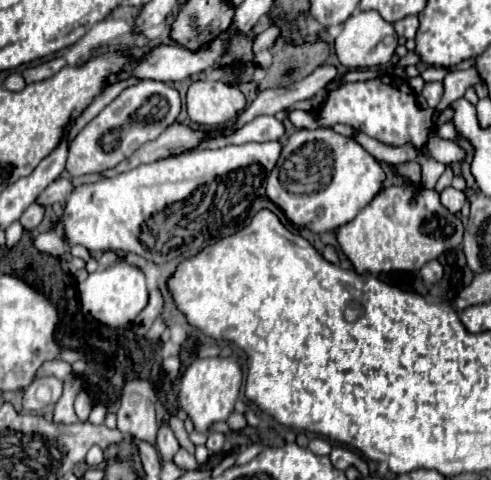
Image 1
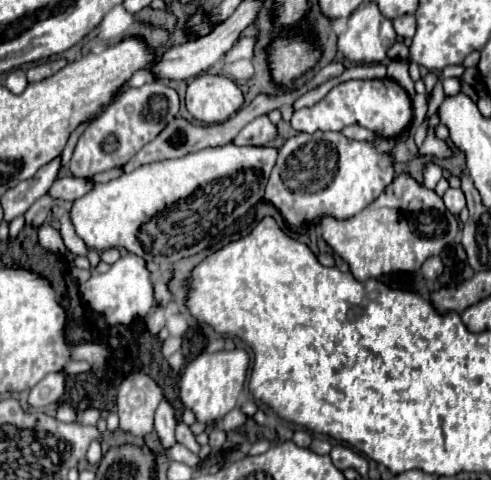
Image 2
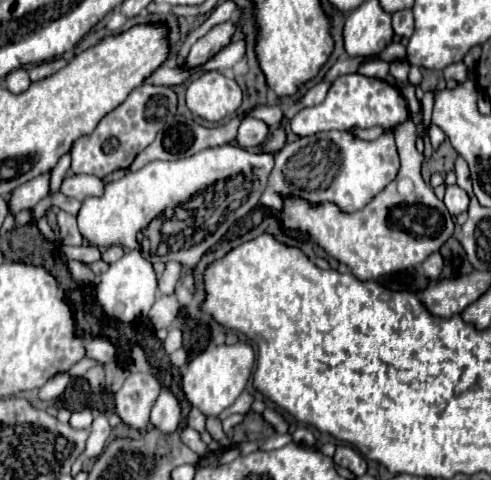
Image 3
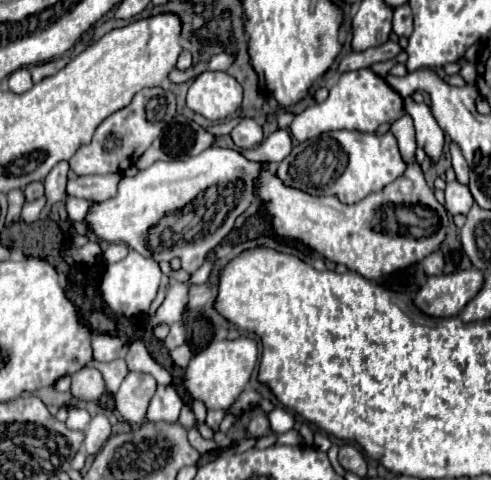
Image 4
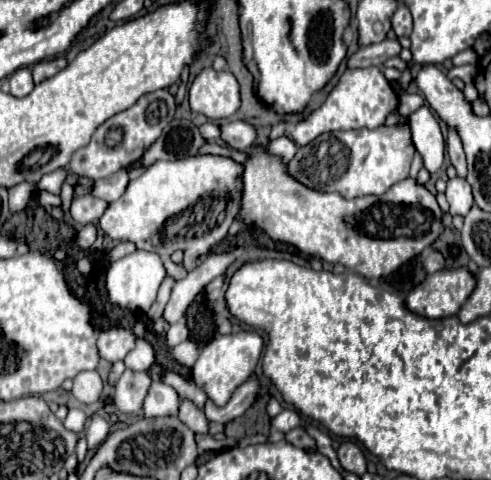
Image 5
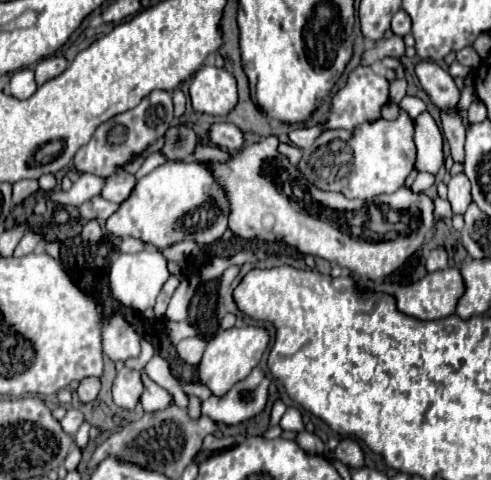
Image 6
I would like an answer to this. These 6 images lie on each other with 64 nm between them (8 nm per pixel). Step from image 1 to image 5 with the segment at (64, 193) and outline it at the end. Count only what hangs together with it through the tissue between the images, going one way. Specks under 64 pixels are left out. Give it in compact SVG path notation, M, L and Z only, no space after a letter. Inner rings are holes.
M120 170L120 172L112 174L112 176L94 180L92 196L98 196L98 198L102 198L106 202L116 202L124 194L124 188L128 186L128 182L130 182L128 170Z

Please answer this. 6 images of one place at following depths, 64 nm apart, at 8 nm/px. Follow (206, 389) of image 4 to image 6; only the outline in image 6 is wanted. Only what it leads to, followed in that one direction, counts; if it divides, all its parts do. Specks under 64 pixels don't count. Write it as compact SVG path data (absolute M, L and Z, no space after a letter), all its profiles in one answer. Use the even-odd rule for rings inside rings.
M242 326L242 328L228 328L228 330L220 330L210 342L208 348L198 364L198 372L200 372L200 380L202 384L206 384L212 394L222 396L226 394L232 384L236 384L238 380L246 378L254 366L258 366L262 354L266 352L270 344L270 332L264 326Z

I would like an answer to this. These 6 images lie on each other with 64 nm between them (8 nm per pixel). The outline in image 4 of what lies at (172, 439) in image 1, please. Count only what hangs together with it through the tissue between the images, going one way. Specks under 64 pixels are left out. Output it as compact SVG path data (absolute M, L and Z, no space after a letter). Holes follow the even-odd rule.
M158 386L158 392L154 392L146 418L152 422L176 422L182 408L182 400L174 386Z

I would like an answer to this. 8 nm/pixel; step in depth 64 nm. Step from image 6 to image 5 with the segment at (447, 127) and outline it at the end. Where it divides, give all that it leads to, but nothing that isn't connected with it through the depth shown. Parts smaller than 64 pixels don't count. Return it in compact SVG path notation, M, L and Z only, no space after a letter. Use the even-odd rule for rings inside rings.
M448 128L448 154L450 154L450 162L456 166L458 176L466 176L466 158L464 158L464 150L460 144L460 136L456 132L456 128Z

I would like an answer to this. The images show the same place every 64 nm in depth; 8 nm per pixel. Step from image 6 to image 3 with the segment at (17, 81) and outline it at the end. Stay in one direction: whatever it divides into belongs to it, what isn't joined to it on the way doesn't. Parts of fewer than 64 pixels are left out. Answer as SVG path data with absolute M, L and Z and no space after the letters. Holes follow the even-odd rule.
M18 68L18 70L10 72L8 78L6 78L6 82L8 82L8 90L14 92L14 94L20 94L20 92L28 90L30 84L32 84L30 78L28 78L28 72L24 68Z

